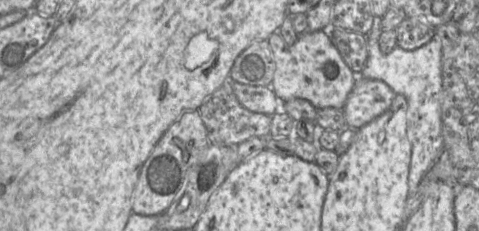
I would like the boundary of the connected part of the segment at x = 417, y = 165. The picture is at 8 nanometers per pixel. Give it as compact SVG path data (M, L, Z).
M375 16L371 30L366 34L368 58L361 74L357 75L362 75L366 79L381 80L407 100L407 135L412 145L408 176L408 197L410 197L415 195L419 183L444 149L441 119L442 43L435 33L435 36L420 48L407 51L396 45L389 54L383 54L379 47L379 38L383 31L380 19Z

